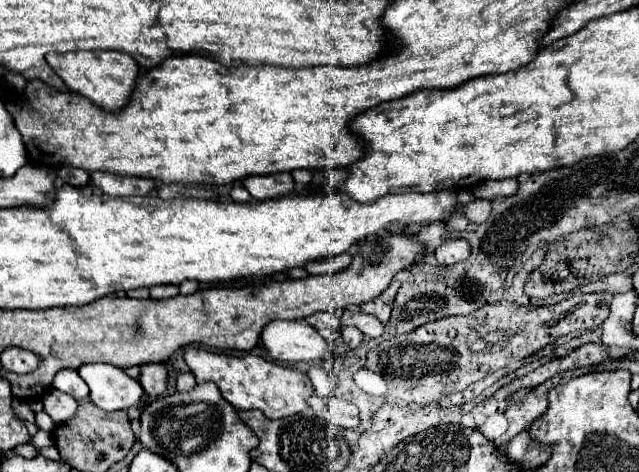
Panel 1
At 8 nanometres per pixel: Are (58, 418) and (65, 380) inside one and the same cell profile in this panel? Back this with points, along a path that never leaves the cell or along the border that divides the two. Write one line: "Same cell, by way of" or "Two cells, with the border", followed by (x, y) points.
Two cells, with the border (52, 387), (55, 387), (57, 390), (60, 390), (61, 392), (70, 394), (73, 398), (75, 398), (75, 400), (77, 400), (78, 403)

